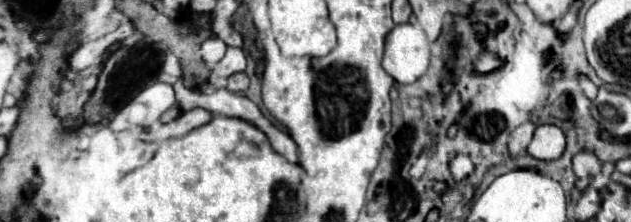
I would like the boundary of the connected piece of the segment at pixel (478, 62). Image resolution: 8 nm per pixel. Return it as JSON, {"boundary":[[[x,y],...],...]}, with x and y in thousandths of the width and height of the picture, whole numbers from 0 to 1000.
{"boundary":[[[765,230],[765,239],[753,266],[753,284],[750,284],[750,320],[753,320],[753,329],[762,329],[762,338],[772,338],[772,329],[791,311],[791,302],[797,302],[797,266],[794,266],[791,248],[778,239],[778,230]]]}

